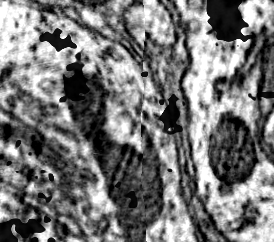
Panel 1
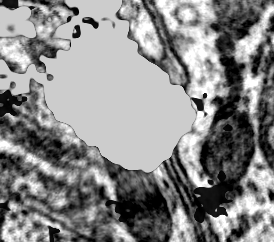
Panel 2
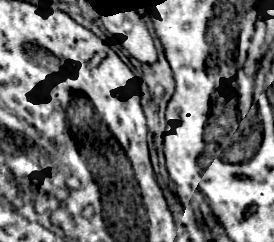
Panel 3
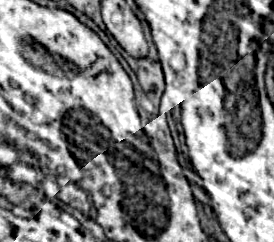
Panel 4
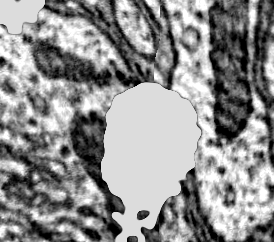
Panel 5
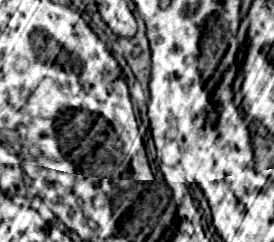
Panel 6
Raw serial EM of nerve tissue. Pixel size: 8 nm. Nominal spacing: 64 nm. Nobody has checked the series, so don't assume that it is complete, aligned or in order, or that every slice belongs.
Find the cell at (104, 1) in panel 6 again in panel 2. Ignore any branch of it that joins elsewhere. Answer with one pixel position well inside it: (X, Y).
(133, 11)

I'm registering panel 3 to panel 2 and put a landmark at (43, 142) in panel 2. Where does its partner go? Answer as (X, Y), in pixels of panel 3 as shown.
(41, 149)

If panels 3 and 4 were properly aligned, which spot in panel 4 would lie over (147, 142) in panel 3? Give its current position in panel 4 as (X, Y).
(170, 124)

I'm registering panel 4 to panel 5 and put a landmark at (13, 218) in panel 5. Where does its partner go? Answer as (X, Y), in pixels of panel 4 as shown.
(8, 212)

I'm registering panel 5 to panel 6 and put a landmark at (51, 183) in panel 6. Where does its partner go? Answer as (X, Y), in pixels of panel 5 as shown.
(35, 202)

